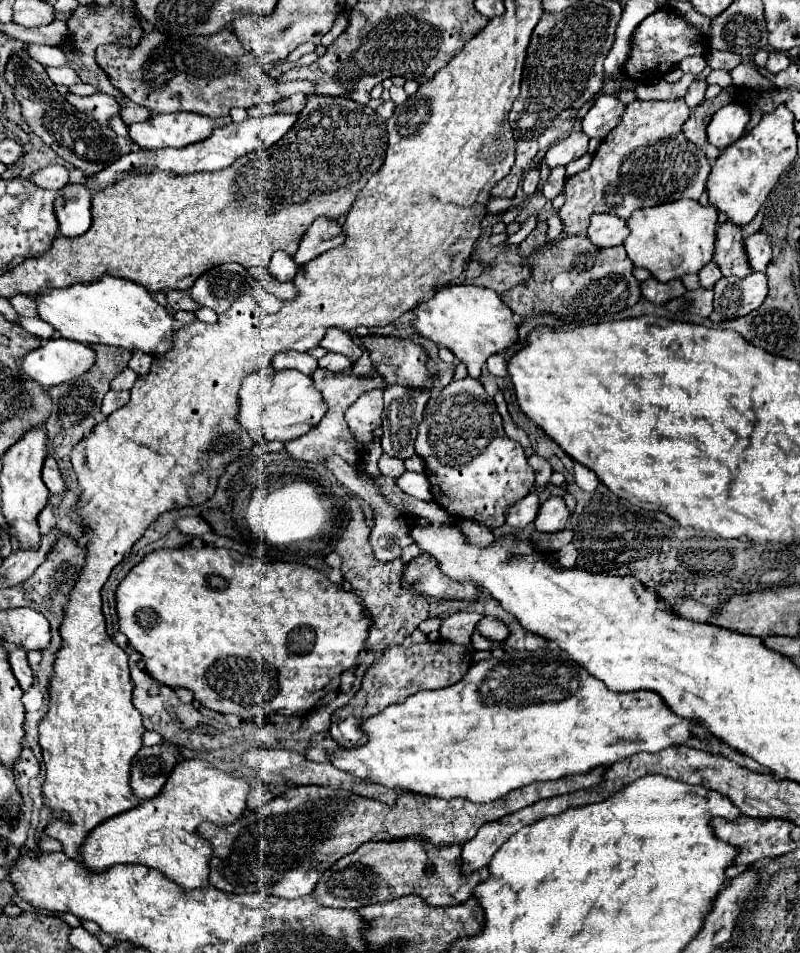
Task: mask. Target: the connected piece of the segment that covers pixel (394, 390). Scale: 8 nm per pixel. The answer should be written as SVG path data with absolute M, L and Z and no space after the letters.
M388 385L384 389L384 423L382 423L382 449L396 459L408 459L414 455L414 441L416 441L416 429L422 423L424 407L430 399L428 389L414 389L404 385Z

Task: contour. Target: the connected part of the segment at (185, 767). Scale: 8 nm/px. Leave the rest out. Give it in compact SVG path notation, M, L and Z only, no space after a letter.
M188 759L174 767L166 785L154 799L106 819L90 831L80 845L78 861L92 873L104 873L112 865L144 865L158 869L184 891L208 887L212 846L196 833L200 823L228 825L246 809L246 797L252 785L236 779L200 759Z

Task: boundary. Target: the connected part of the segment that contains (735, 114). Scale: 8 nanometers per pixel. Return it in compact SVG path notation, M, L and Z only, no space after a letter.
M738 103L724 105L716 111L712 121L706 127L708 141L720 151L738 141L744 135L744 127L750 121L750 111Z

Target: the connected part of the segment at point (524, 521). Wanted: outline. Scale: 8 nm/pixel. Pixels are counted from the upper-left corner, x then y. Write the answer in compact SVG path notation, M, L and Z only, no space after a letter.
M536 493L526 495L522 501L518 501L516 505L512 505L506 511L506 525L514 527L514 529L524 529L528 523L532 523L536 519L540 501L536 497Z

